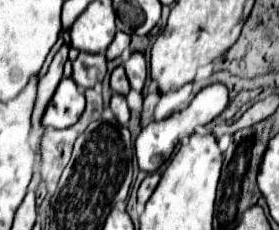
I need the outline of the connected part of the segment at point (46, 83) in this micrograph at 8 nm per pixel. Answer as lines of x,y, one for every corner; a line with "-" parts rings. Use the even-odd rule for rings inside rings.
63,43
63,47
55,53
55,57
49,65
49,71
39,81
39,93
37,93
37,101
35,101
35,109
33,109
33,127
35,129
41,127
39,117
43,115
43,107
47,107
47,103
51,101
51,95
55,93
55,87
63,79
63,63
67,61
69,49
71,49
71,45

